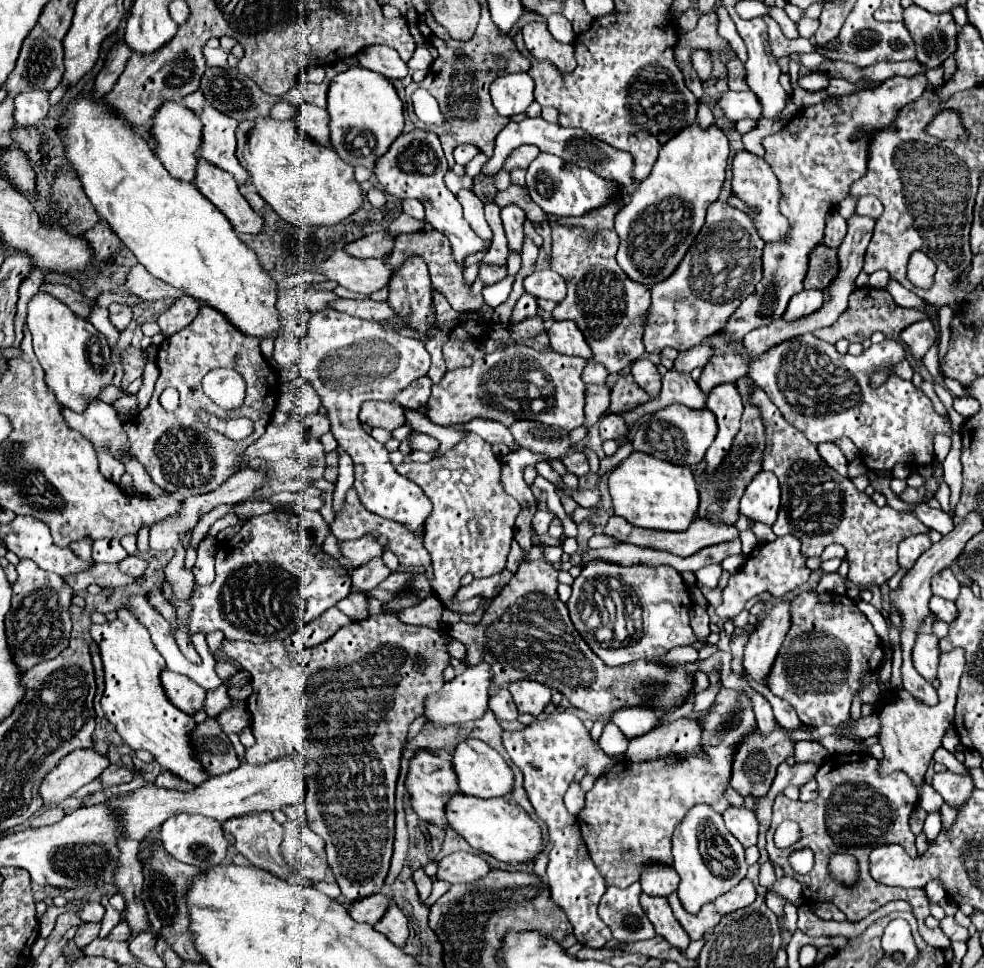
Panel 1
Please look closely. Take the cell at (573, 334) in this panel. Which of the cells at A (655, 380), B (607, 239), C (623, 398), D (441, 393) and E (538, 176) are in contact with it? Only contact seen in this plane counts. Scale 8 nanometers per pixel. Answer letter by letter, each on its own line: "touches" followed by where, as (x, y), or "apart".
A: apart
B: touches (581, 333)
C: apart
D: touches (567, 354)
E: apart

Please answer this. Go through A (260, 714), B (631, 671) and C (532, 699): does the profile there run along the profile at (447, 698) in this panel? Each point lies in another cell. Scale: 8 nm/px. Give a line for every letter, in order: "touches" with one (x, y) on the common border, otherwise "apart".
A: touches (429, 696)
B: touches (490, 670)
C: apart

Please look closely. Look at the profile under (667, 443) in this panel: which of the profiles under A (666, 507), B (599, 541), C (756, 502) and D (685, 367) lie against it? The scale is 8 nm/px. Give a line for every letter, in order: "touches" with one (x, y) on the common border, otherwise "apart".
A: touches (663, 459)
B: apart
C: apart
D: apart

